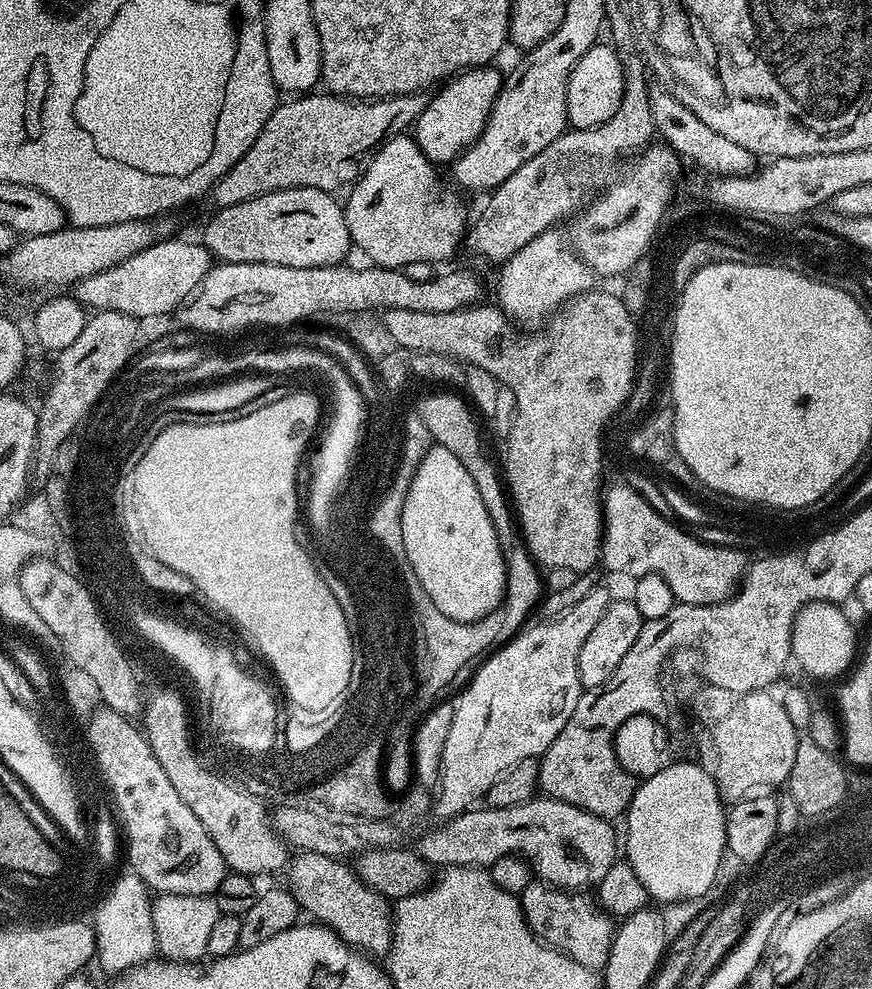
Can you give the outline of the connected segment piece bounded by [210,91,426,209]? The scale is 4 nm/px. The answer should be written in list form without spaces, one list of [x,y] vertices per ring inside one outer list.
[[[423,91],[411,92],[405,96],[386,96],[383,98],[345,98],[335,94],[300,94],[277,103],[276,109],[266,118],[266,126],[254,138],[250,150],[218,183],[212,185],[210,197],[217,209],[234,206],[238,202],[252,200],[267,192],[280,188],[317,188],[323,192],[335,193],[336,188],[347,189],[360,179],[361,172],[368,167],[369,154],[375,153],[392,136],[407,133],[422,114],[426,103]]]

